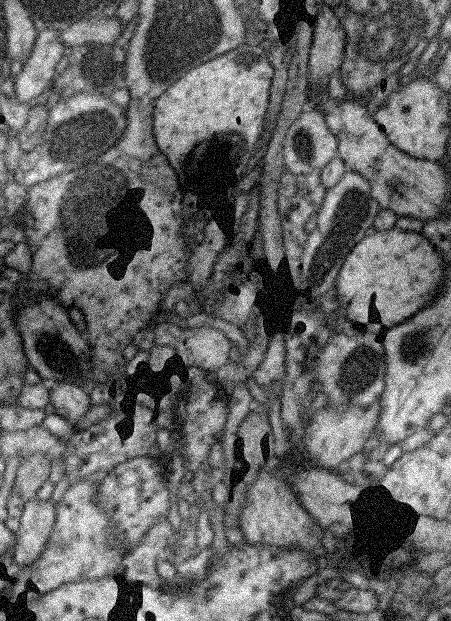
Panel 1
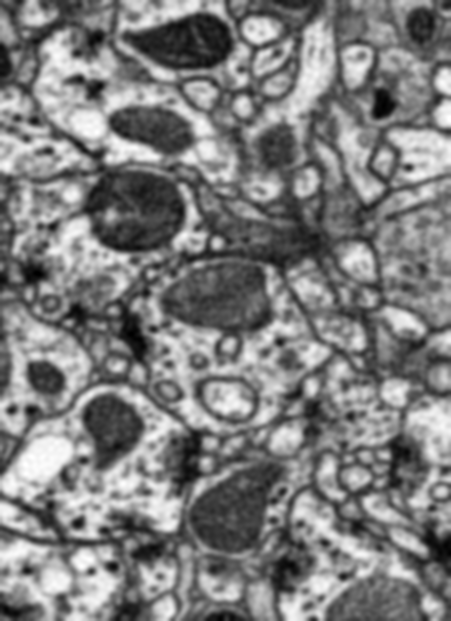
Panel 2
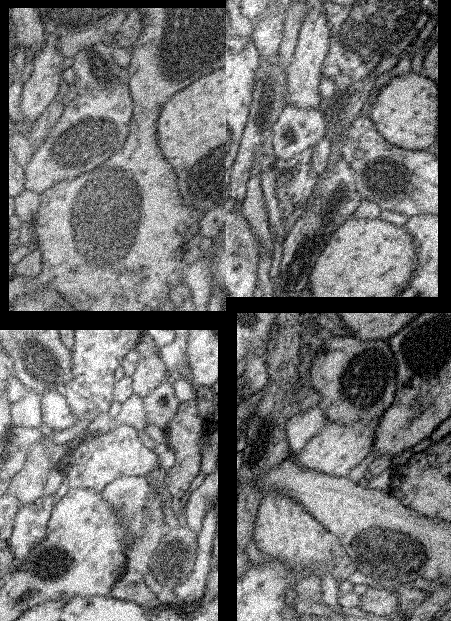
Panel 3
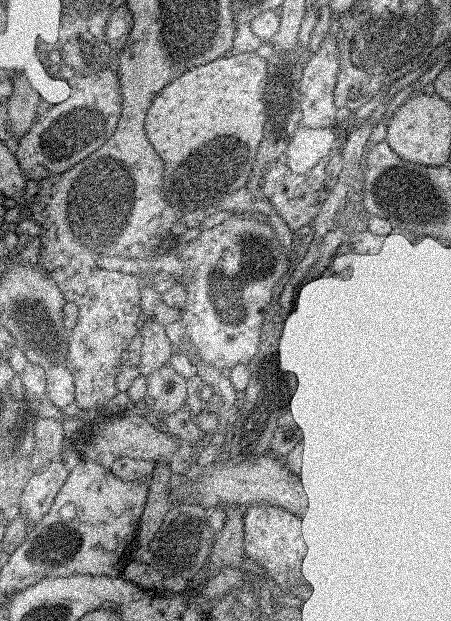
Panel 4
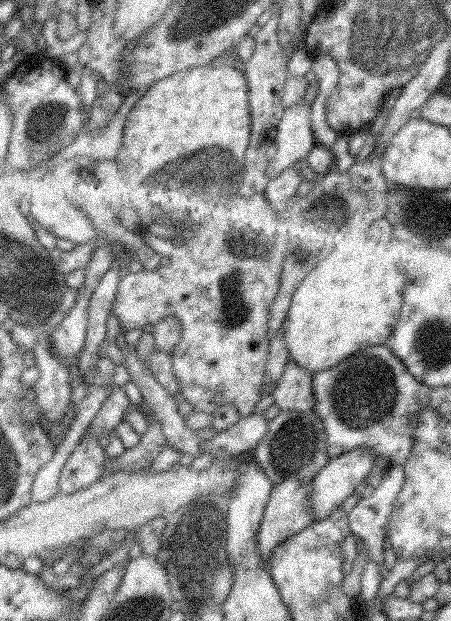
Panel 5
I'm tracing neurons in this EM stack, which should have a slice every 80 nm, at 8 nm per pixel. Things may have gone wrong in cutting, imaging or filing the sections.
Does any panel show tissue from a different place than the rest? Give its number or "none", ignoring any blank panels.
2

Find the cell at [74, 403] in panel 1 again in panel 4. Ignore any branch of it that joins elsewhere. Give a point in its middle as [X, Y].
[60, 383]

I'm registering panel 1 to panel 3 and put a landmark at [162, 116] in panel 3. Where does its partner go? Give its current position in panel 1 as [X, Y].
[153, 108]

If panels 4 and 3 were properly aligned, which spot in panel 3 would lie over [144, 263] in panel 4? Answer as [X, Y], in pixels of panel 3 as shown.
[153, 271]

